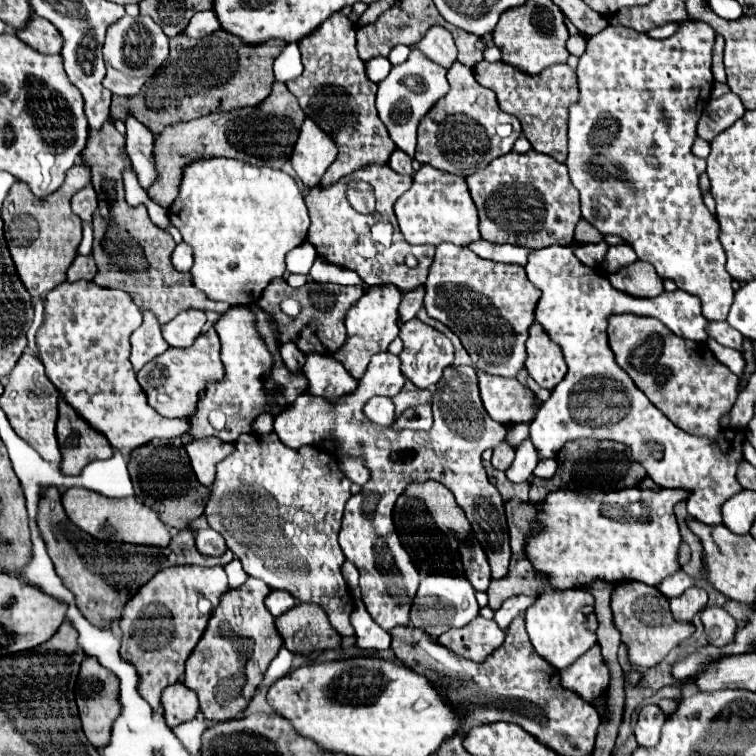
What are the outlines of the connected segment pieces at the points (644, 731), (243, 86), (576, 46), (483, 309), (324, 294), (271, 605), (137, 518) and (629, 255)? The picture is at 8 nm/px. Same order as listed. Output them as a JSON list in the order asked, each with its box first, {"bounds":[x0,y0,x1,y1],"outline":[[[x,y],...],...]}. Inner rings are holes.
[{"bounds":[634,704,666,746],"outline":[[[656,704],[644,706],[640,710],[640,716],[638,716],[638,722],[634,728],[636,742],[640,746],[656,746],[664,720],[666,720],[666,716],[662,714],[662,710]]]},{"bounds":[112,30,286,134],"outline":[[[216,30],[206,38],[186,38],[186,34],[178,34],[170,38],[170,56],[162,64],[162,70],[142,86],[138,96],[112,98],[112,118],[124,120],[126,114],[134,114],[150,132],[158,134],[174,122],[188,122],[212,112],[258,106],[272,90],[272,62],[284,46],[286,42],[278,38],[260,42],[258,46],[246,46],[246,42],[224,30]]]},{"bounds":[568,34,586,56],"outline":[[[582,34],[572,36],[572,38],[568,40],[568,52],[570,52],[570,54],[574,54],[574,56],[582,56],[584,50],[586,50],[586,38],[584,38]]]},{"bounds":[424,244,540,378],"outline":[[[440,244],[424,288],[424,308],[428,316],[446,324],[462,340],[462,346],[478,370],[504,378],[516,378],[518,372],[524,370],[524,344],[528,328],[534,322],[540,290],[532,286],[522,266],[478,258],[466,246]]]},{"bounds":[258,278,364,354],"outline":[[[278,278],[270,282],[270,286],[262,292],[262,298],[258,300],[258,306],[270,312],[278,324],[280,340],[288,342],[294,340],[302,352],[320,352],[320,354],[334,354],[342,348],[342,342],[346,342],[346,328],[344,328],[344,318],[346,310],[362,298],[364,288],[362,286],[338,286],[338,284],[318,284],[318,282],[306,282],[302,288],[292,288],[284,278]],[[284,298],[294,298],[300,302],[302,310],[298,316],[288,316],[280,310],[280,302]]]},{"bounds":[264,590,296,616],"outline":[[[272,590],[264,604],[266,604],[266,608],[270,610],[272,616],[280,616],[280,614],[288,612],[290,608],[294,608],[296,600],[292,598],[292,594],[288,594],[284,590]]]},{"bounds":[62,488,170,546],"outline":[[[70,488],[62,494],[62,506],[68,518],[80,530],[88,532],[98,540],[116,540],[116,542],[132,542],[132,544],[148,544],[148,546],[168,546],[170,542],[166,524],[162,524],[162,520],[152,508],[138,502],[134,496],[114,500],[86,488]]]},{"bounds":[602,244,638,272],"outline":[[[618,244],[618,246],[608,248],[608,254],[602,262],[602,268],[606,272],[614,272],[618,268],[624,268],[624,266],[636,262],[636,260],[638,260],[638,256],[634,254],[634,250],[628,244]]]}]

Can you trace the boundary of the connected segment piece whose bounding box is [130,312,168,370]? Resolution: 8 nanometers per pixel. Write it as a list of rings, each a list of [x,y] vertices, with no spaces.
[[[150,312],[143,313],[143,322],[130,337],[132,342],[132,356],[130,362],[134,370],[140,370],[146,362],[152,360],[152,356],[158,356],[168,348],[168,342],[164,340],[157,318]]]

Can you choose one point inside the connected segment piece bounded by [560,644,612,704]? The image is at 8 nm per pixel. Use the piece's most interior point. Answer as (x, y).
(589, 677)

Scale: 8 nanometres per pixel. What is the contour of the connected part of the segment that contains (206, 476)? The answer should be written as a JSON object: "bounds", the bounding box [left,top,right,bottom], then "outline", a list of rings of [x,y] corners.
{"bounds":[186,438,234,486],"outline":[[[220,438],[192,440],[186,446],[186,452],[190,456],[190,464],[196,472],[198,482],[204,484],[204,486],[210,486],[216,478],[218,462],[222,462],[232,450],[234,450],[234,444],[222,442]]]}

